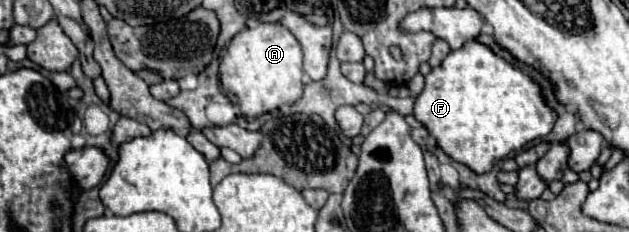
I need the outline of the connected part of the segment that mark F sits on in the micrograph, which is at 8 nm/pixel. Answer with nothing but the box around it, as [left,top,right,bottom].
[413,41,557,175]

